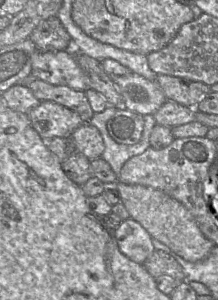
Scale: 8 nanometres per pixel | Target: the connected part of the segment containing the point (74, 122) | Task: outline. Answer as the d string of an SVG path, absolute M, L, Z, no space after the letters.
M42 101L28 112L33 129L44 140L71 137L84 122L74 111L52 101Z

